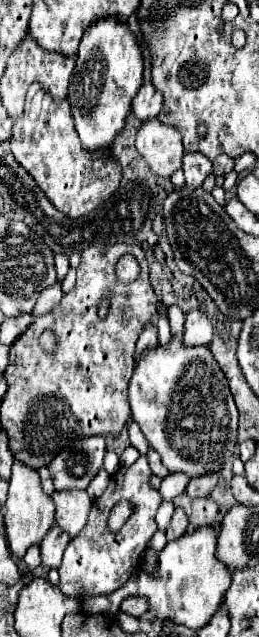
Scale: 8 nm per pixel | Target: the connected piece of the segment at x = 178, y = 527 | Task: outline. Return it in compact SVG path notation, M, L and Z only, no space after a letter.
M176 508L174 516L172 516L172 522L170 522L168 530L166 530L166 538L168 538L168 540L178 540L180 536L186 534L186 528L188 528L186 514L184 514L180 508Z

